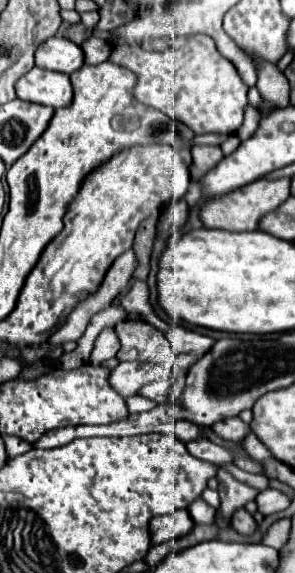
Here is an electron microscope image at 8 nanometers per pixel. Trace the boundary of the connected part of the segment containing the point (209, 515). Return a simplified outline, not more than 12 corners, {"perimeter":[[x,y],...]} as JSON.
{"perimeter":[[197,498],[187,510],[195,524],[213,524],[215,508]]}

